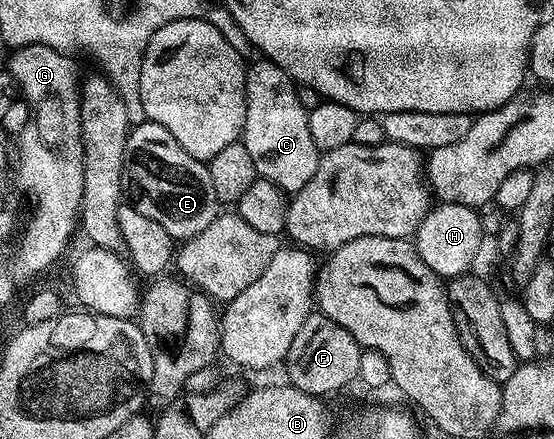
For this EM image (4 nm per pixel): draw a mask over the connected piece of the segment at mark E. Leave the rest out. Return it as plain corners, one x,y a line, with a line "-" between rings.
147,119
135,126
126,139
120,187
126,194
127,204
142,211
142,215
149,219
156,220
161,227
166,227
166,231
174,239
187,239
206,231
206,227
210,227
212,220
218,216
218,202
214,186
210,183
207,164
182,151
182,143
178,143
178,139
174,139
174,135
166,131
166,127

